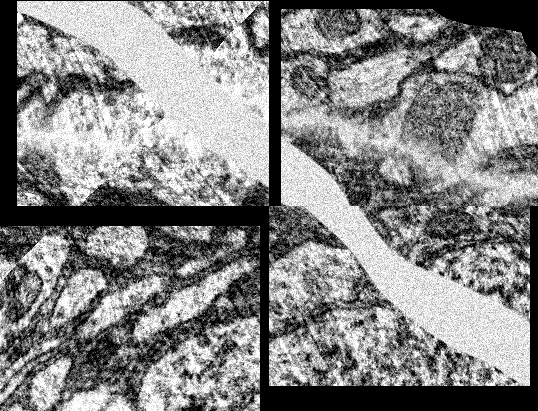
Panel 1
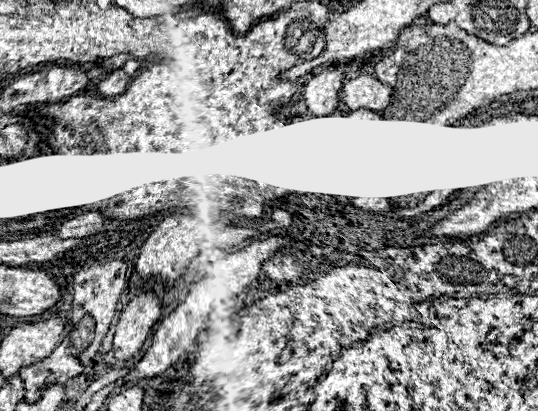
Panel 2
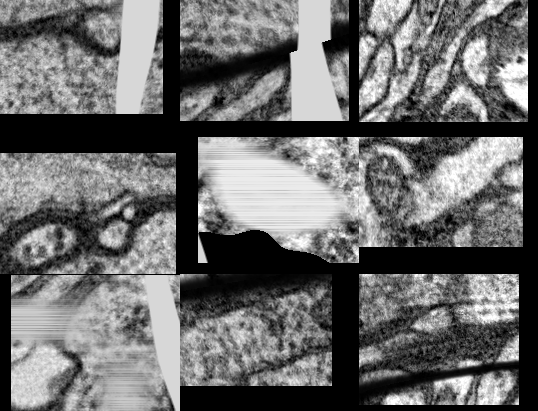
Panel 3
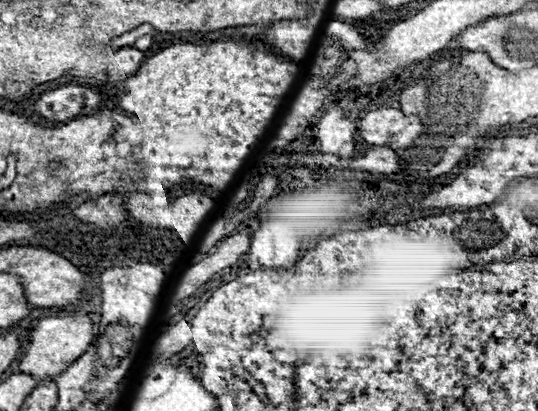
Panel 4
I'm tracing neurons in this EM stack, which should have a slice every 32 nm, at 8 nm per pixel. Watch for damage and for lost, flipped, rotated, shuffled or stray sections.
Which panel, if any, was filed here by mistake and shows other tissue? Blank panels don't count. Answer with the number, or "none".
none

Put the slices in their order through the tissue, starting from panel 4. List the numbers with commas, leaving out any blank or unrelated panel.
4, 3, 2, 1

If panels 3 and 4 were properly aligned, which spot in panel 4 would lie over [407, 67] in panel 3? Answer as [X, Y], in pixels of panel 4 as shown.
[75, 406]

